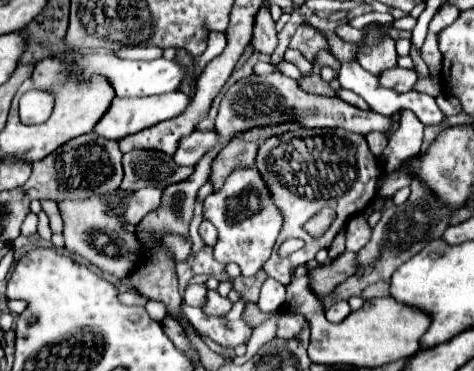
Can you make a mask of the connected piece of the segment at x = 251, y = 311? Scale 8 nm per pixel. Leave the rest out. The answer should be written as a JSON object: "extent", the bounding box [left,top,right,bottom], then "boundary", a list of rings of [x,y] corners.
{"extent":[242,304,268,329],"boundary":[[[246,304],[246,310],[244,310],[244,316],[242,316],[242,320],[254,329],[258,325],[261,325],[264,320],[268,318],[268,314],[262,314],[260,310],[258,310],[258,306],[254,306],[254,304]]]}

